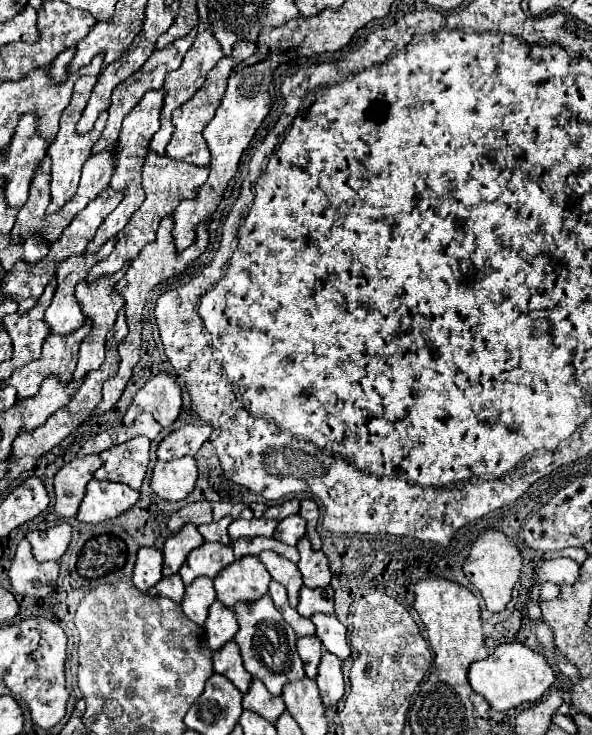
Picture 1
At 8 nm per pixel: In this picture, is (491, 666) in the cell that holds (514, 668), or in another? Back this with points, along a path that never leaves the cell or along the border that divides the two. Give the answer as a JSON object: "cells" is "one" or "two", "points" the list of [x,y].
{"cells":"one","points":[[503,669]]}

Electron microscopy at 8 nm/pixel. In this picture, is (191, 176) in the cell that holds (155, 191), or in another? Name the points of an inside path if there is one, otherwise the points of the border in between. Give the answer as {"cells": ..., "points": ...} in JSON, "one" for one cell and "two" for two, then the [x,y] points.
{"cells":"one","points":[[164,182]]}

